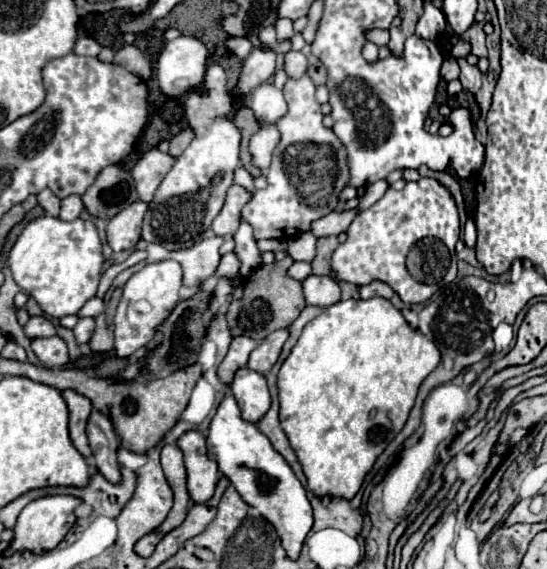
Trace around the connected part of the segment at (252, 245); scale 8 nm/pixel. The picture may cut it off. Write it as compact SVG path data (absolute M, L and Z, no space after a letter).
M241 222L241 226L239 226L239 230L235 232L235 254L237 254L237 258L239 258L239 262L241 262L241 268L239 268L239 274L243 276L243 278L247 278L253 270L257 270L263 262L263 258L261 258L261 252L259 252L259 248L257 248L257 242L255 242L255 238L253 238L253 230L251 230L251 226L247 224L247 222Z

